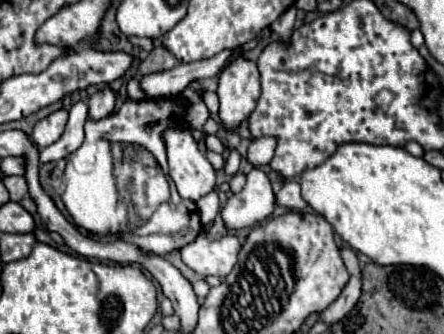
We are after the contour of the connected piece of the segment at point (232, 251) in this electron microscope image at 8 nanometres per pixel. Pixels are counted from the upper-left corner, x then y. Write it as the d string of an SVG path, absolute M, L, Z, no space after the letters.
M200 234L194 242L180 250L182 262L198 272L200 276L218 276L224 278L236 264L242 240L236 234L228 234L216 242L210 242Z

